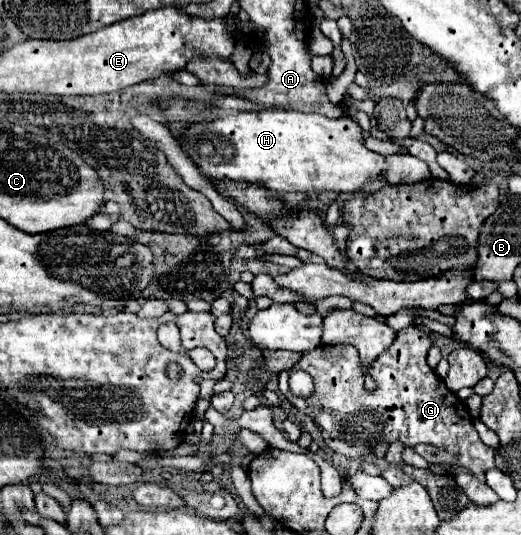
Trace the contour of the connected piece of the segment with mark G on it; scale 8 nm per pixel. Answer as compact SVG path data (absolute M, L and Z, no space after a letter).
M416 326L400 330L392 348L382 352L382 356L370 364L368 374L374 378L378 388L374 392L366 392L362 382L366 370L360 364L356 348L350 344L324 344L302 354L302 360L294 366L294 370L306 370L312 376L314 392L308 398L294 396L288 386L290 370L280 372L280 392L292 402L294 408L310 418L324 414L330 416L330 422L336 420L338 432L346 432L348 424L350 440L336 438L336 452L346 458L366 460L372 456L372 448L378 442L402 442L404 448L430 444L458 456L456 466L468 468L468 472L472 472L480 482L486 482L484 472L494 468L496 452L480 440L466 404L462 404L460 398L448 390L444 380L438 378L426 364L430 346L432 342L428 334Z

